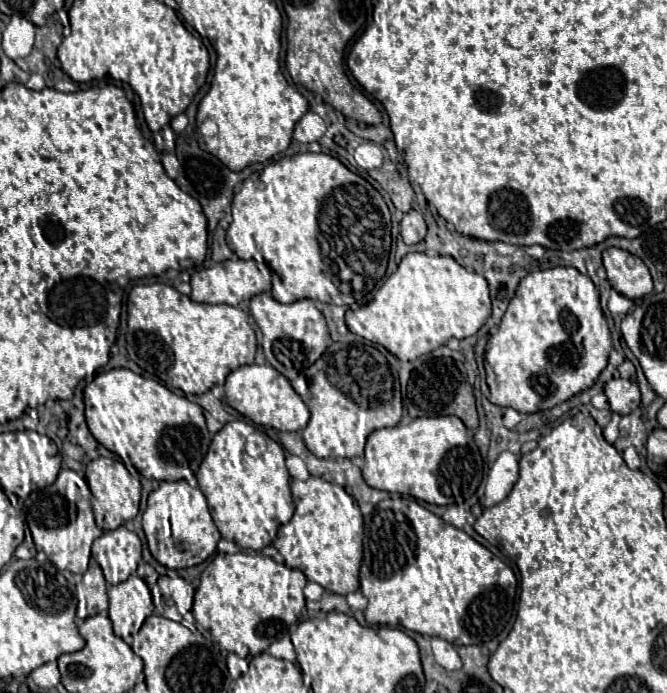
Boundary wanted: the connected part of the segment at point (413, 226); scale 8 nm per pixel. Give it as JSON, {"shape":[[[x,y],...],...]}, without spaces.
{"shape":[[[411,209],[409,213],[403,215],[403,221],[401,221],[401,237],[407,245],[415,245],[415,243],[421,243],[425,239],[425,233],[427,233],[427,225],[425,225],[425,219],[419,211]]]}

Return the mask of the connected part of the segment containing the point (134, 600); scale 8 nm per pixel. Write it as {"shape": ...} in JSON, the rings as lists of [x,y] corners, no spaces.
{"shape":[[[131,575],[127,581],[108,589],[108,615],[113,621],[113,631],[125,643],[131,643],[143,621],[153,615],[151,591],[137,575]]]}

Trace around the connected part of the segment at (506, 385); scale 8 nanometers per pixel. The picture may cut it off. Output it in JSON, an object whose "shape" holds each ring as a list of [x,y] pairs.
{"shape":[[[575,267],[533,271],[519,283],[517,293],[501,319],[499,331],[487,341],[485,369],[487,385],[491,389],[489,401],[499,407],[511,407],[519,413],[551,409],[557,403],[563,403],[573,395],[589,389],[605,369],[611,349],[613,345],[609,325],[599,305],[599,291],[591,279],[581,275]]]}

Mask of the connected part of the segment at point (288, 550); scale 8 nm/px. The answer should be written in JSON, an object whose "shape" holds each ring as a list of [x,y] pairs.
{"shape":[[[309,477],[307,481],[291,481],[291,493],[295,511],[291,521],[281,525],[277,531],[277,537],[273,545],[283,555],[285,565],[291,569],[299,569],[305,573],[309,581],[315,581],[323,585],[323,589],[337,593],[337,595],[349,595],[359,591],[359,571],[363,558],[363,515],[359,511],[359,505],[353,497],[345,493],[343,487],[335,487],[329,481],[321,477]]]}

